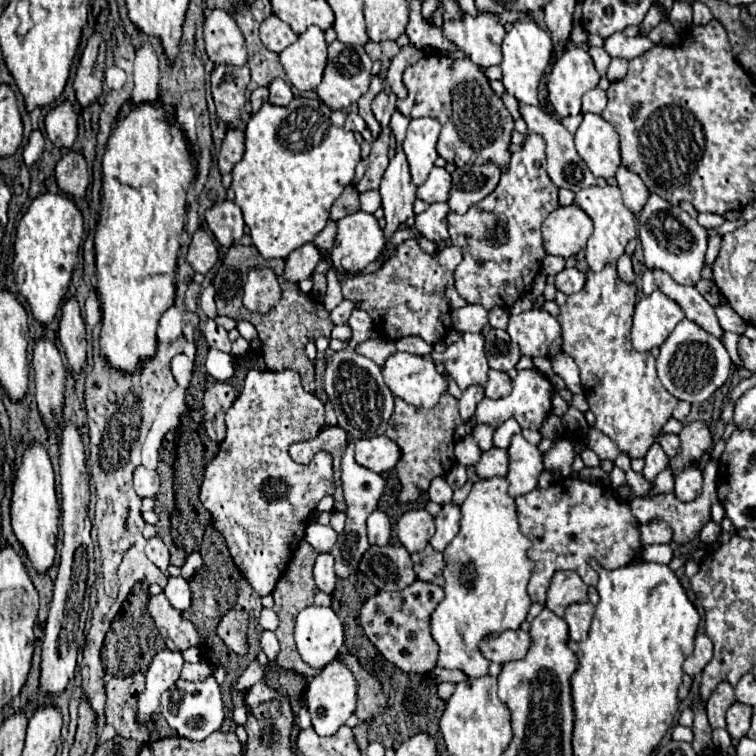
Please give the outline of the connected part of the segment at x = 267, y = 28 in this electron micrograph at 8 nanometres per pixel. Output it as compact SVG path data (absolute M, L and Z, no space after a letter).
M269 16L261 22L259 38L261 38L263 46L269 48L271 52L281 52L297 40L297 34L291 30L289 24L279 20L277 16Z

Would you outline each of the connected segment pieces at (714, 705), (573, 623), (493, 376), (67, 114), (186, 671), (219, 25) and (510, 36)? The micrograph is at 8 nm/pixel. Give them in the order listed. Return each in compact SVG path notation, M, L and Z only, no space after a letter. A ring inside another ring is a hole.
M721 682L713 690L709 704L707 704L707 716L709 716L711 728L725 728L725 712L733 702L735 702L733 686L729 682Z
M581 602L581 604L571 604L565 612L565 622L569 626L569 638L571 640L585 640L591 628L595 606L591 602Z
M489 370L489 382L485 386L485 396L497 400L501 396L507 396L509 392L511 392L511 378L507 376L507 372Z
M69 102L59 104L45 118L45 130L53 146L71 148L77 138L77 114Z
M185 662L183 670L181 670L181 678L189 680L189 682L201 682L201 680L209 678L211 674L213 674L213 668L207 662L197 662L197 664Z
M219 8L213 10L211 16L205 20L203 36L205 36L205 52L211 62L225 64L225 66L247 64L243 34L227 12Z
M519 20L507 32L507 36L503 40L503 62L501 62L503 80L501 82L505 84L505 90L509 94L513 94L521 104L539 106L537 88L539 88L539 82L541 82L541 74L543 74L545 66L549 64L551 50L553 50L553 40L551 40L549 32L541 30L531 20Z

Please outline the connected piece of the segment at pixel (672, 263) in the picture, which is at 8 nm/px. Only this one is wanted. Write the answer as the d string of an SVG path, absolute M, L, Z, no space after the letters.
M651 196L645 204L643 212L637 218L639 222L639 238L645 252L645 266L649 270L663 270L683 286L695 286L701 280L701 268L707 250L707 230L697 224L687 212L679 206L671 206L667 200L659 196Z

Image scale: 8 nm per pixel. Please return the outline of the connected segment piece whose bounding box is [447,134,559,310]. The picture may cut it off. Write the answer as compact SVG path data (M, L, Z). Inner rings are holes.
M529 134L525 138L525 144L519 152L513 152L511 162L507 172L501 174L501 180L497 188L481 200L477 206L469 208L465 214L455 214L451 212L447 216L449 220L449 242L457 248L461 248L463 260L457 266L457 272L453 274L455 278L455 290L459 292L461 298L465 298L469 304L481 304L485 310L505 306L511 308L533 284L535 276L541 270L541 262L545 258L545 248L543 248L543 238L541 238L541 224L543 220L559 206L557 202L557 188L549 180L549 174L545 172L545 140L537 134ZM499 220L505 220L505 228L497 224Z

